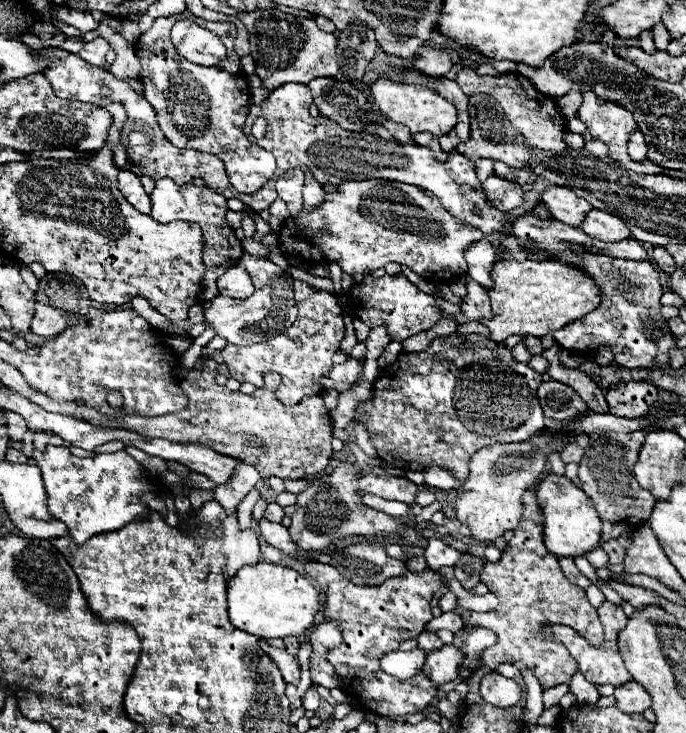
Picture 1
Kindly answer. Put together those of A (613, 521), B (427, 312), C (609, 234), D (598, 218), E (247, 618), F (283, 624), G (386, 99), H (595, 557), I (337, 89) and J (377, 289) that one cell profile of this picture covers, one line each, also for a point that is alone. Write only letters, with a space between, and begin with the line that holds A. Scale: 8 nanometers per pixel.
A
B J
C D
E F
G
H
I

